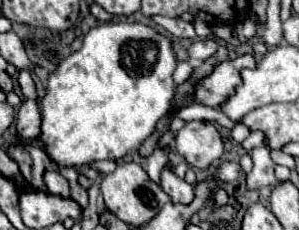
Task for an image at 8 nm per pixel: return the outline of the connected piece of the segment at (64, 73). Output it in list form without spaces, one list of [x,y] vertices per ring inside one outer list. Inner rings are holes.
[[[103,23],[99,27],[93,27],[89,33],[83,37],[83,47],[75,53],[71,53],[67,59],[61,61],[61,65],[49,75],[49,85],[47,93],[41,99],[41,135],[37,137],[45,145],[45,153],[57,167],[83,167],[91,165],[95,161],[105,161],[105,159],[121,159],[129,151],[139,149],[141,143],[153,133],[157,121],[171,109],[171,99],[175,93],[175,83],[173,83],[173,71],[175,71],[175,55],[171,51],[171,41],[163,35],[159,35],[155,29],[141,25],[141,23]]]

